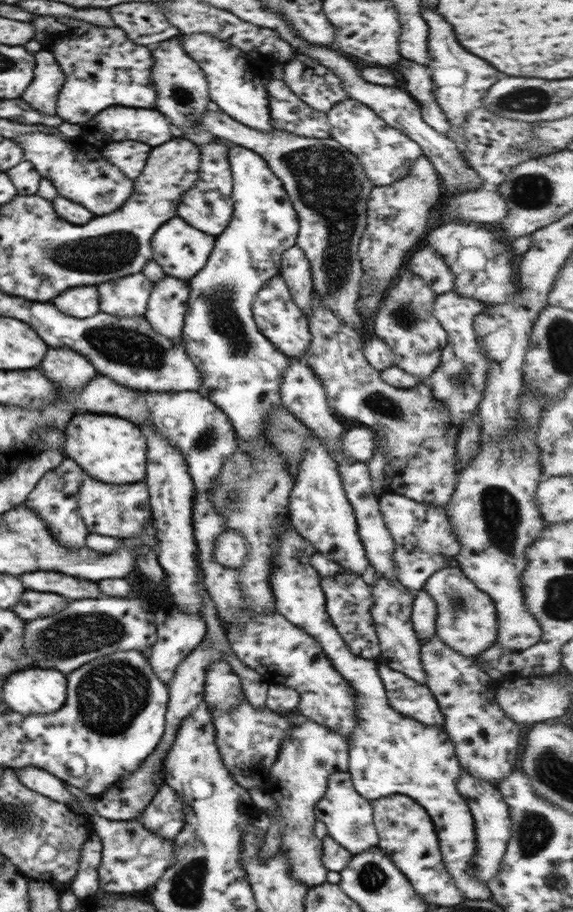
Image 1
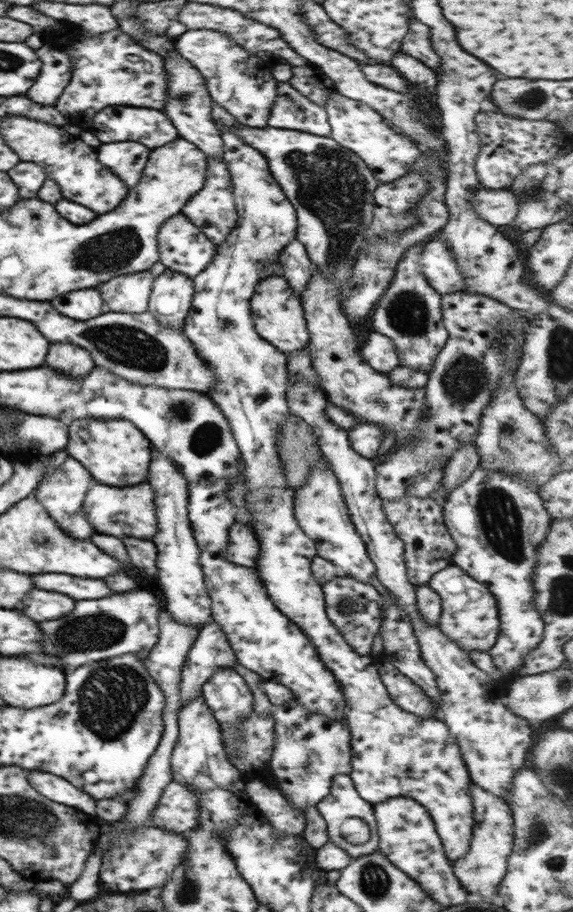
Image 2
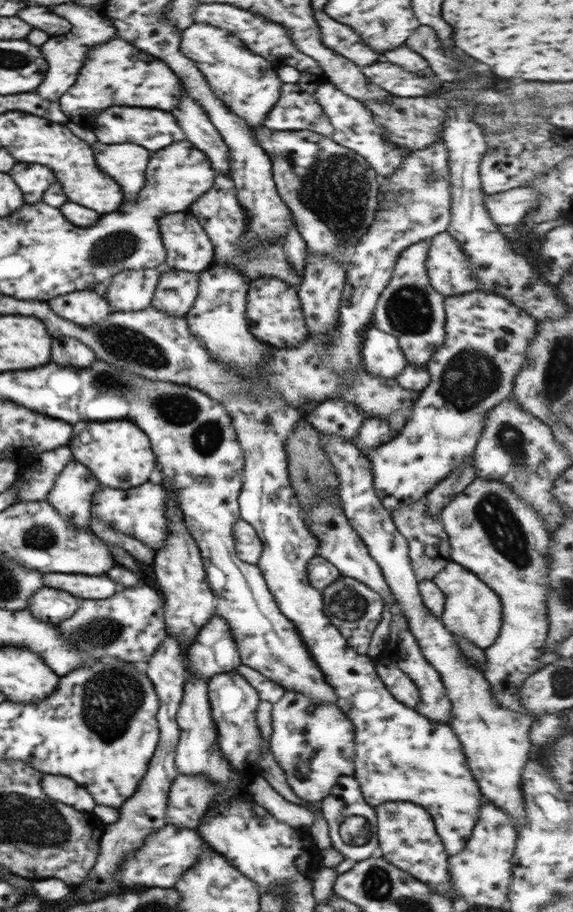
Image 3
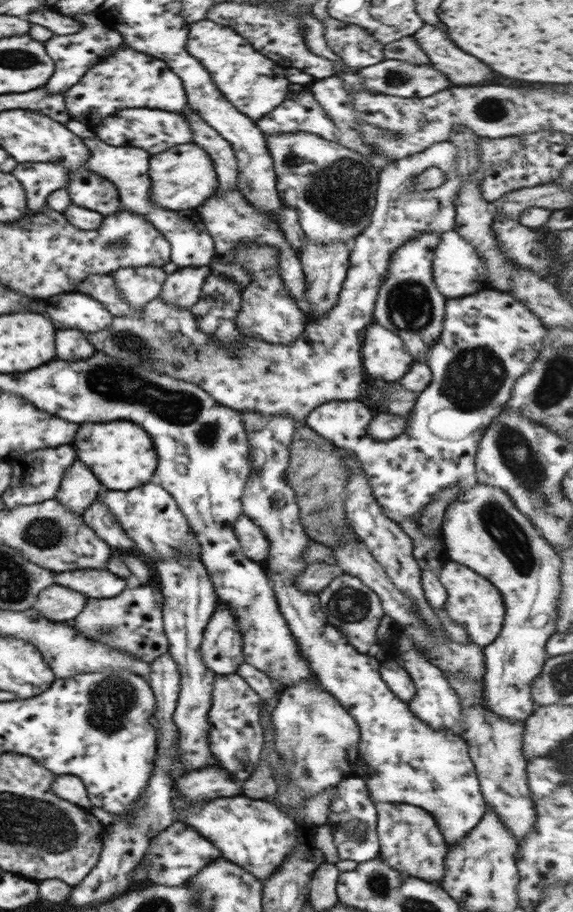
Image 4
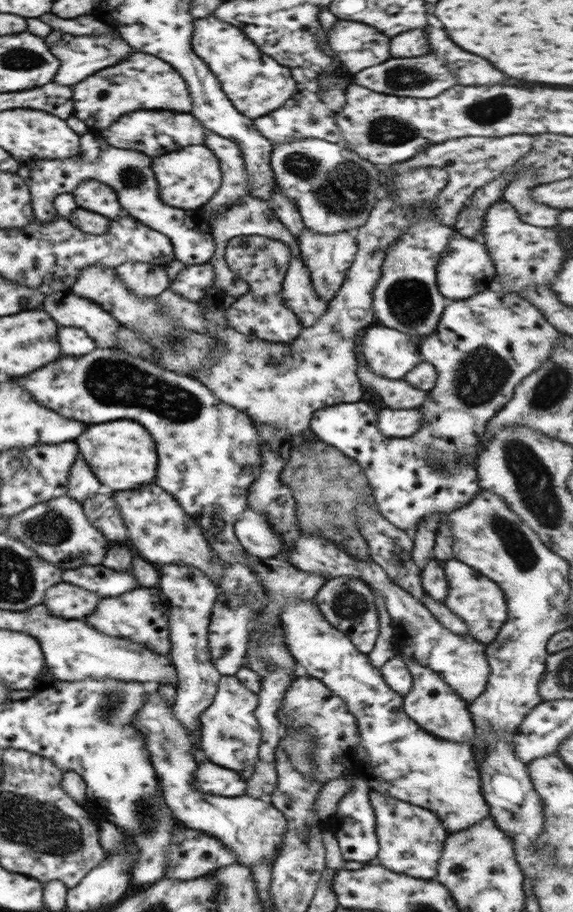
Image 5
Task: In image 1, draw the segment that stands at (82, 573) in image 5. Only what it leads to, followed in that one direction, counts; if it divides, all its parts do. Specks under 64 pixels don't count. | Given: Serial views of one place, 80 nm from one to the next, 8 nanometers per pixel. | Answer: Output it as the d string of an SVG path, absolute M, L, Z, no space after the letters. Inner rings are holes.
M38 569L19 575L19 579L26 591L52 592L72 601L82 600L84 597L98 598L103 596L97 582L78 579L63 572Z

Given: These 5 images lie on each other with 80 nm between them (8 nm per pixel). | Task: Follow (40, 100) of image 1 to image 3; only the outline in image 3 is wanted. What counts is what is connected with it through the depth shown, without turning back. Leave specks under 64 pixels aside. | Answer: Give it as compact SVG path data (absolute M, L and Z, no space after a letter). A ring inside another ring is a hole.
M58 4L58 6L50 6L50 12L56 12L58 16L66 18L72 22L72 30L66 36L60 38L50 38L44 46L40 46L44 58L50 62L50 70L46 72L44 82L38 86L38 90L34 90L38 96L42 96L44 100L56 100L60 98L74 84L78 70L82 66L82 62L86 60L86 52L90 52L90 48L94 44L106 42L112 36L116 36L116 28L108 16L102 16L100 10L96 10L95 6L74 6L74 4Z

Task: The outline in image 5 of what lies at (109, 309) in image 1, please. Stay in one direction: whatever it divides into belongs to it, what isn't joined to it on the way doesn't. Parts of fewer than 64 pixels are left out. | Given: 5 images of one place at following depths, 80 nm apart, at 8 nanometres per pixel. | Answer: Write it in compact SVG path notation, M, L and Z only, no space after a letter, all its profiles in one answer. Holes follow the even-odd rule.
M128 261L116 268L126 288L139 298L158 296L169 288L164 266Z

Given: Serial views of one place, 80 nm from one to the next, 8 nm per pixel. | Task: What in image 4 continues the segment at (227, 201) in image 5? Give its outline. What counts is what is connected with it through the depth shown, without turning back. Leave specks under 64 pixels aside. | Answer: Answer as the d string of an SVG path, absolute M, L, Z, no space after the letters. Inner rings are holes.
M190 106L182 109L182 116L188 120L188 126L194 134L193 142L208 152L213 160L219 178L218 191L237 189L237 160L232 145L210 128Z

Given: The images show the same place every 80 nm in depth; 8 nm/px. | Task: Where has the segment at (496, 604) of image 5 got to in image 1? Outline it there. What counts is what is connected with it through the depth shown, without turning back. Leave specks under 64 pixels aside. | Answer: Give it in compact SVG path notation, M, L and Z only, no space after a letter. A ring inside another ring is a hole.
M459 567L438 569L423 589L436 603L435 635L452 650L468 657L478 656L497 640L497 613L491 596L482 592Z

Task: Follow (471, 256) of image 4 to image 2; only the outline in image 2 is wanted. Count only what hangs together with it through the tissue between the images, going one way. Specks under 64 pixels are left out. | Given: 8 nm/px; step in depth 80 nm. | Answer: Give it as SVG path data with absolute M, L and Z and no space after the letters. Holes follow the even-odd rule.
M436 236L426 243L420 263L422 275L438 294L447 295L463 290L462 273L445 240Z

